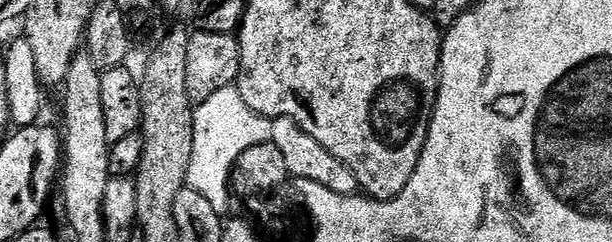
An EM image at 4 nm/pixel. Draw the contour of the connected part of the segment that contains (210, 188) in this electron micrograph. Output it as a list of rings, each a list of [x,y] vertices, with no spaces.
[[[228,86],[219,93],[212,94],[212,97],[207,102],[199,104],[195,107],[193,118],[193,148],[192,159],[189,162],[188,174],[186,175],[187,187],[196,190],[208,202],[212,202],[216,212],[227,215],[230,206],[230,190],[228,184],[232,182],[235,166],[238,158],[244,150],[248,150],[249,146],[258,146],[267,144],[272,136],[272,124],[269,117],[259,115],[254,112],[244,102],[244,98],[239,94],[237,87]]]

